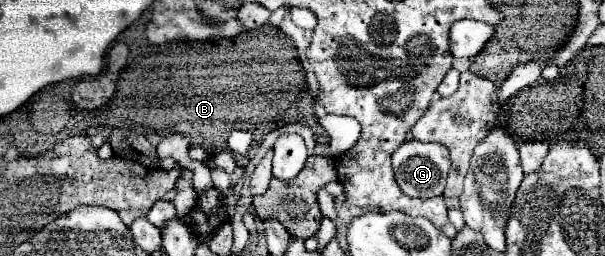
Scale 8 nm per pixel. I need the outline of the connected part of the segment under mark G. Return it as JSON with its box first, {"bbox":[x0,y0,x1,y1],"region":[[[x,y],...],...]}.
{"bbox":[393,142,449,198],"region":[[[405,142],[401,144],[393,156],[393,172],[401,192],[409,198],[433,198],[443,196],[447,172],[449,172],[449,150],[443,144],[423,144],[423,142]]]}

